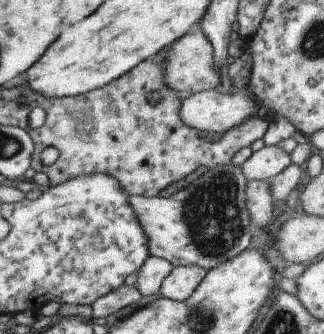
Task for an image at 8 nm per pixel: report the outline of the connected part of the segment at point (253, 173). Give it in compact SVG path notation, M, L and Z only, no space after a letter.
M263 146L252 152L240 167L246 181L258 180L267 182L290 165L290 158L281 148Z

